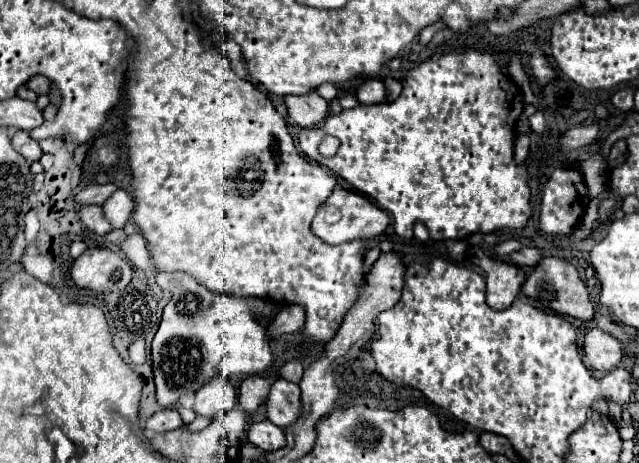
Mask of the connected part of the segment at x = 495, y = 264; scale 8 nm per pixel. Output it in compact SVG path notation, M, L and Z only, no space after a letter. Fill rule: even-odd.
M480 247L470 248L470 259L486 274L486 300L488 306L494 310L508 308L520 292L520 286L526 280L526 272L520 266L496 260L493 256L486 256Z

